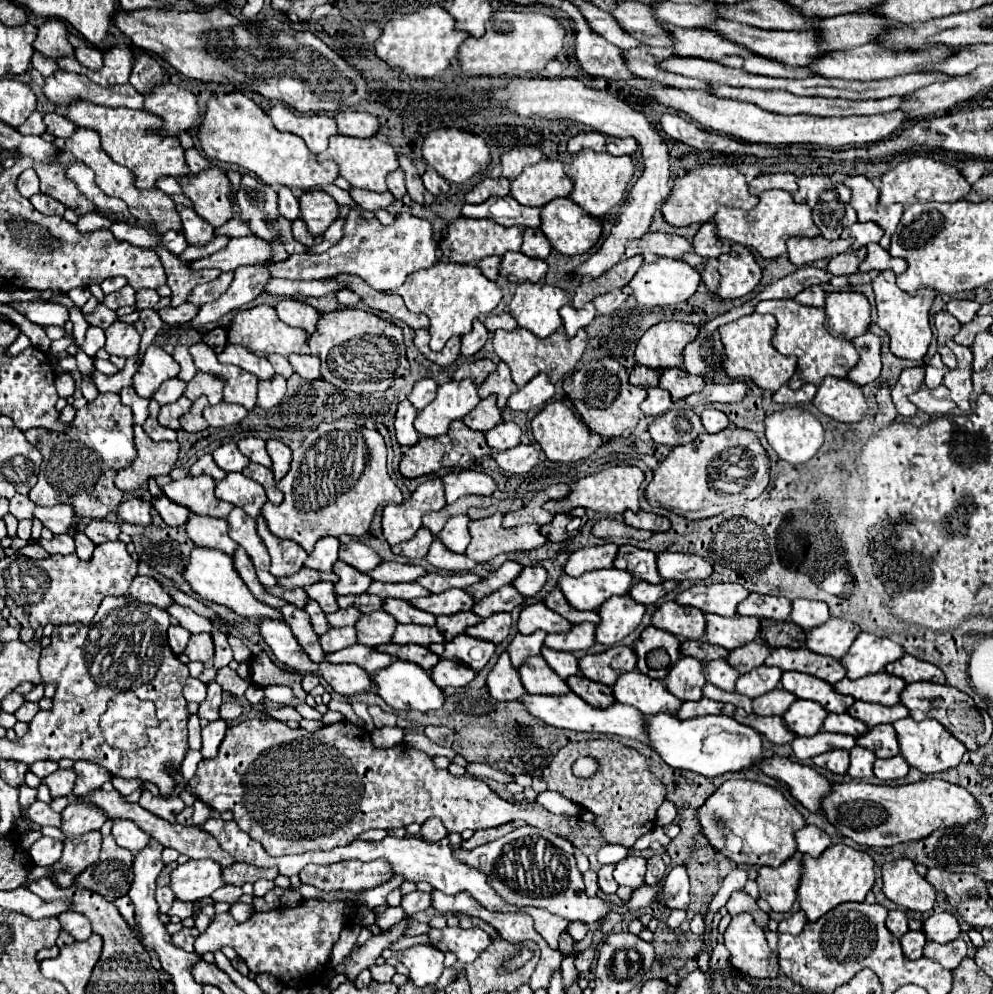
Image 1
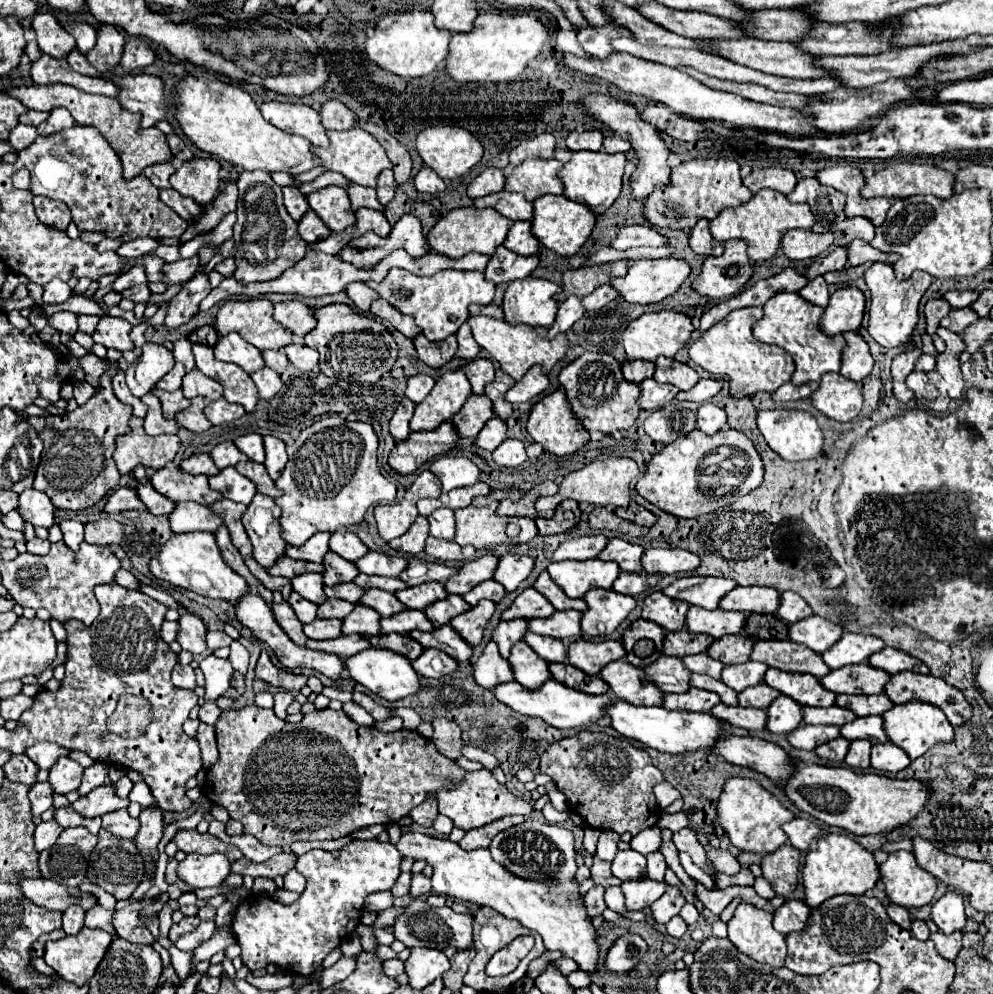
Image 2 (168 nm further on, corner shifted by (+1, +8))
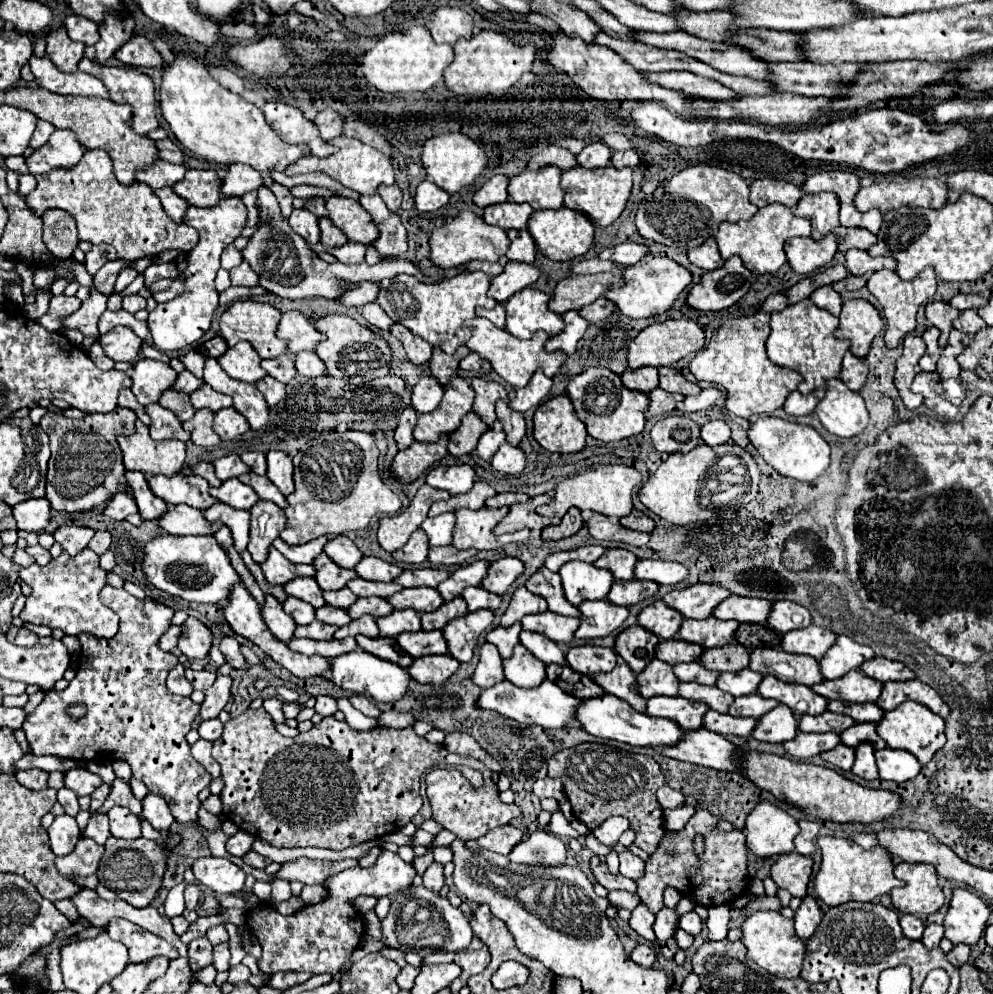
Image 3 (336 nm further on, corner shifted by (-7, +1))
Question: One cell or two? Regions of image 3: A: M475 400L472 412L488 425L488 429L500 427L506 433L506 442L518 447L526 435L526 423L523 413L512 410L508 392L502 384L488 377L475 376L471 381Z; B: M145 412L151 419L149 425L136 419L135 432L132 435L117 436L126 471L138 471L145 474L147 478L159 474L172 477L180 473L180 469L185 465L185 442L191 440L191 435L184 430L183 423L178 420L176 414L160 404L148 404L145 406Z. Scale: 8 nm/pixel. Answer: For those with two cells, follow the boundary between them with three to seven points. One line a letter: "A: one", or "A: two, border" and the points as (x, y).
A: two, border (507, 397), (501, 398), (494, 405), (494, 413), (498, 425)
B: two, border (149, 425), (148, 433), (154, 439), (175, 438), (184, 442)

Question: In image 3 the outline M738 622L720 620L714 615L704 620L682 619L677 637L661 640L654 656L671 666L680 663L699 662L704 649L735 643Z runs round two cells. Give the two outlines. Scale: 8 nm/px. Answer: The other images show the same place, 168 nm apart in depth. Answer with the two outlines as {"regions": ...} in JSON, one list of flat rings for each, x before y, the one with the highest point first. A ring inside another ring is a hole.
{"regions":[[[714,615,704,620,682,619,677,637,702,648,710,649,735,643,734,636,738,622,720,620]],[[674,637,670,640,660,639,654,656,661,662,674,666,680,663,699,662,704,649,699,644,692,644,681,640,680,637]]]}

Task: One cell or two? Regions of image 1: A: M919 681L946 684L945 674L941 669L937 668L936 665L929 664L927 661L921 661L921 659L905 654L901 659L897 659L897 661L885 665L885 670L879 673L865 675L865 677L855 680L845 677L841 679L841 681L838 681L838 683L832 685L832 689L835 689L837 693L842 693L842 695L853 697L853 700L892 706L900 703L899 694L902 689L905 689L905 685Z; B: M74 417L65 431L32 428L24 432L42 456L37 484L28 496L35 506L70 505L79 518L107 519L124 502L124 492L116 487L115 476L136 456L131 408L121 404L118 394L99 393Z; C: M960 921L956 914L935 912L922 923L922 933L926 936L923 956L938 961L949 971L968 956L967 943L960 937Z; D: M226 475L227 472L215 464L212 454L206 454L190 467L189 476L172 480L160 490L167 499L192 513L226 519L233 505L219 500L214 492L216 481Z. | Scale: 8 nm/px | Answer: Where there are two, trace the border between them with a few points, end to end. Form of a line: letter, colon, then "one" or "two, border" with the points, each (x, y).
A: two, border (884, 671), (899, 676), (908, 683)
B: one
C: two, border (959, 937), (943, 943), (930, 939), (926, 940)
D: two, border (189, 475), (208, 475), (215, 482)

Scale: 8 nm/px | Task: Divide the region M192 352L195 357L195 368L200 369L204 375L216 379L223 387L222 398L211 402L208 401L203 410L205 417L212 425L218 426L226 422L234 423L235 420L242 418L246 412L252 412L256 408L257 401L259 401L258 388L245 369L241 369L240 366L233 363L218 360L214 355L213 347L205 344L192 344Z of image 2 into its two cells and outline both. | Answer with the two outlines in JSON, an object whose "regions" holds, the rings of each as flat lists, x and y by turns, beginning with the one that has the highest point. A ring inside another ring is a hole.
{"regions":[[[192,344,195,368,201,373,216,379,223,387,226,401,239,403,246,412,252,412,259,401,259,392,250,374,233,363,220,361,214,355,213,347,205,344]],[[223,396,221,399,208,401,203,412,208,421,214,426,225,424,226,422,234,423,235,420,242,418,246,413,242,405,226,401]]]}

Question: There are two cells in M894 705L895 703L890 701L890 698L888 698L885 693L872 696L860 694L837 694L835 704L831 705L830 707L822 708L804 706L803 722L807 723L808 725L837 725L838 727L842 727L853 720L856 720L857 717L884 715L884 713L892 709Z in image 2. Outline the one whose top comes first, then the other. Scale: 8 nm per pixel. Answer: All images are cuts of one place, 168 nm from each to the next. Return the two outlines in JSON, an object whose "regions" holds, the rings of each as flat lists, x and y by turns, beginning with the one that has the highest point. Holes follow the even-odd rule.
{"regions":[[[885,693,872,696,837,694,835,705,853,711,857,717,866,717,884,715,894,707,895,703,890,701]],[[835,704,826,708,804,706,803,722,808,725,837,725,842,727,856,719,857,716,853,711]]]}

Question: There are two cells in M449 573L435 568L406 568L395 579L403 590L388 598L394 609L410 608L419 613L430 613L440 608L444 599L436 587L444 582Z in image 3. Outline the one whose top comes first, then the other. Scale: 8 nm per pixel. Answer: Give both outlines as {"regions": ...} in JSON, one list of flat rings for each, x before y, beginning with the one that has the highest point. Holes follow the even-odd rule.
{"regions":[[[406,568,395,579,402,589,412,589,421,587,436,588,440,582,444,582,449,573,443,569,435,568]],[[430,587,403,589,388,598,389,604,394,609,410,608,419,613,434,612,444,601,436,588]]]}

